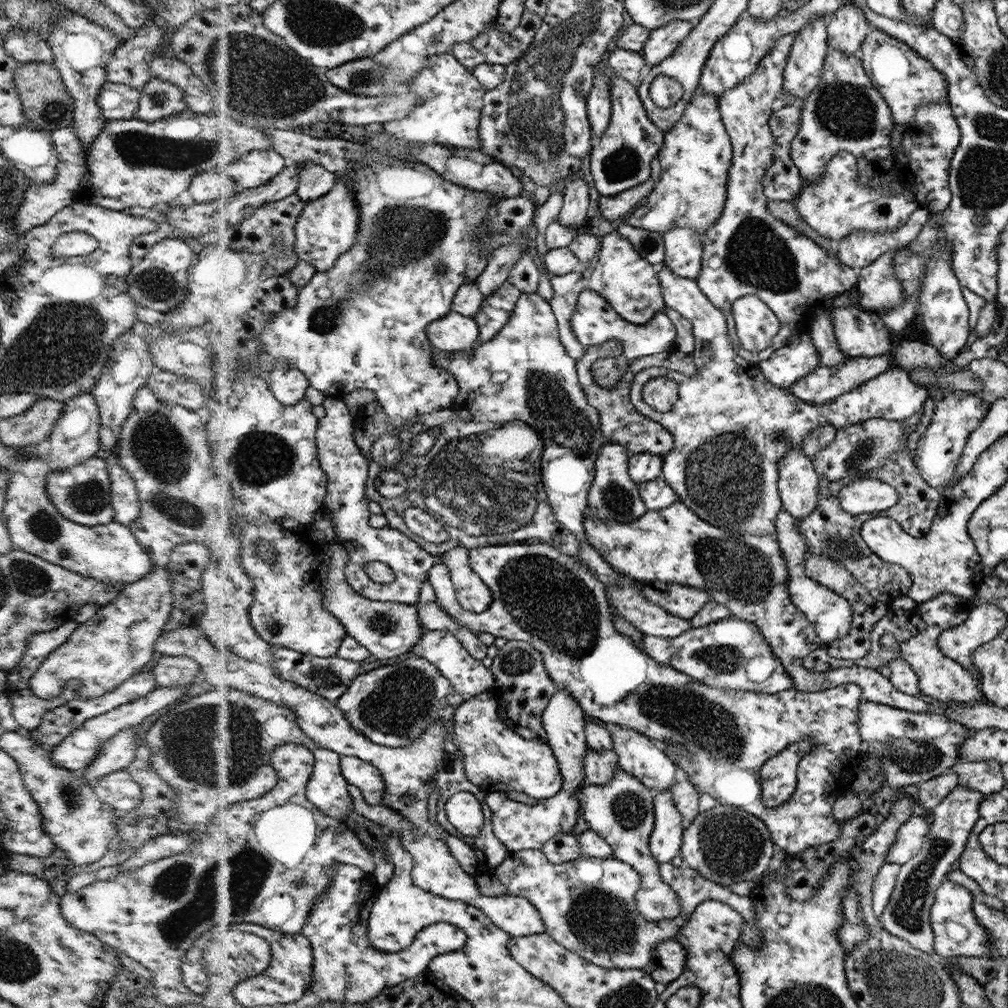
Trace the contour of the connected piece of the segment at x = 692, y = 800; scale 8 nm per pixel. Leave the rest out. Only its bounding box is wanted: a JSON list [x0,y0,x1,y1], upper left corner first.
[669,768,700,828]

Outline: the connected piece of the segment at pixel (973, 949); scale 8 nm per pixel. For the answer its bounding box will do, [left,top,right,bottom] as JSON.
[932,880,990,958]

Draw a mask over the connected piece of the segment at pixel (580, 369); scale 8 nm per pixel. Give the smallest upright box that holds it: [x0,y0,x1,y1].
[577,341,699,455]

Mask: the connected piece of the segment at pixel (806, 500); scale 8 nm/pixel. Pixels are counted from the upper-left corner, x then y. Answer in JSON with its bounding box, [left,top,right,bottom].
[778,447,821,518]

